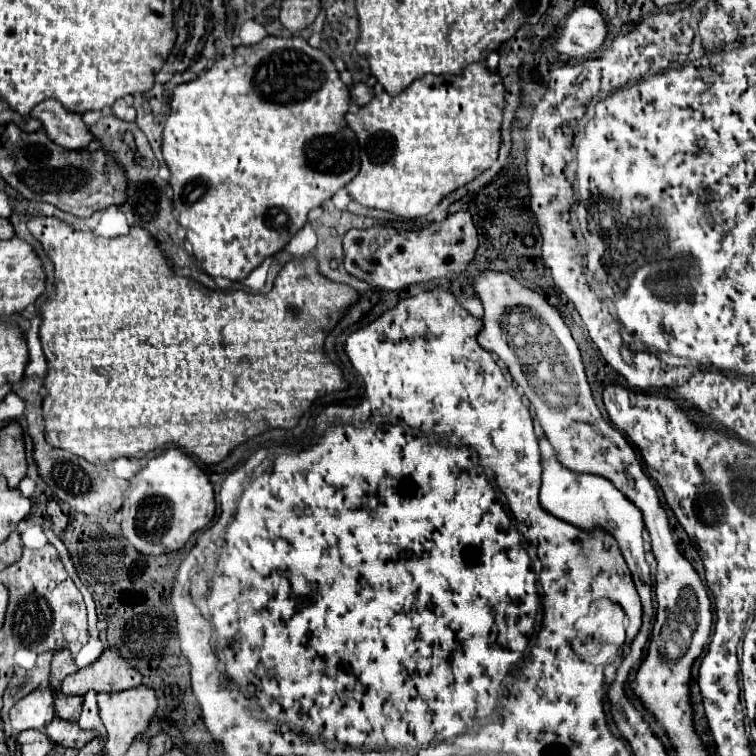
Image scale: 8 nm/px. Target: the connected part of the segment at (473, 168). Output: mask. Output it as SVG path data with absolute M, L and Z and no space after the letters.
M471 64L467 66L461 74L427 74L423 78L417 78L407 90L403 90L397 96L389 96L387 92L375 94L373 100L361 108L353 108L345 114L347 124L351 126L351 130L355 132L357 140L359 140L359 148L361 148L361 170L359 174L345 186L345 190L349 192L349 196L359 202L361 206L373 208L373 210L383 210L383 212L391 212L395 216L403 216L403 218L419 218L429 214L441 200L443 196L447 196L449 192L457 190L459 186L475 180L481 172L485 172L495 160L497 160L497 152L499 152L499 144L501 144L501 134L499 134L499 126L501 126L501 118L503 118L503 108L505 108L505 88L501 78L495 72L489 72L483 64Z

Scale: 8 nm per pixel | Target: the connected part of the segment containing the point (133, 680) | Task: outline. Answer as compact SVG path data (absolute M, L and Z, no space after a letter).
M105 650L91 666L83 668L83 670L77 670L75 674L67 676L63 680L63 686L61 686L61 692L65 696L85 696L89 690L95 690L95 692L121 692L121 690L129 690L133 686L139 686L141 684L141 674L137 670L133 670L115 650Z

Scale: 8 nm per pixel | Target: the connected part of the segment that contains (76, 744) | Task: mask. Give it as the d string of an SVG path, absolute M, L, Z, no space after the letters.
M53 718L53 722L45 728L45 734L51 738L51 742L63 748L77 748L77 750L81 750L89 740L95 738L95 734L87 730L79 730L77 722L71 724L61 718Z

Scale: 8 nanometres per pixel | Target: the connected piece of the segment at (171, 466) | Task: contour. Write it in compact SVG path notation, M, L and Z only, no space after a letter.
M169 448L137 472L123 494L123 536L145 556L183 548L193 532L205 528L215 516L215 496L207 474L179 448Z

